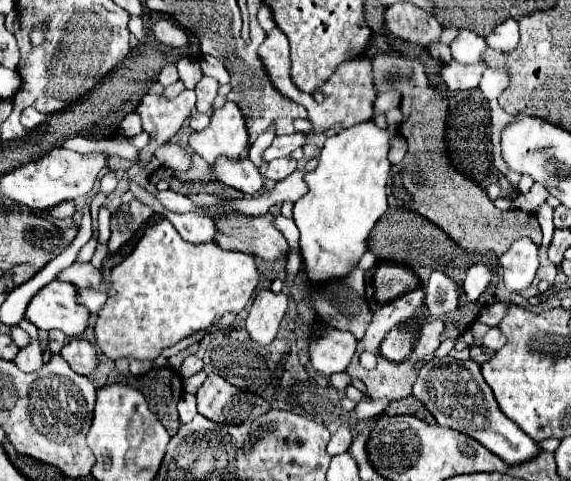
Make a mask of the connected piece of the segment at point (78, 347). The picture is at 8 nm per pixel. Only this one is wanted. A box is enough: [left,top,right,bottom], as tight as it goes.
[61,338,97,376]

